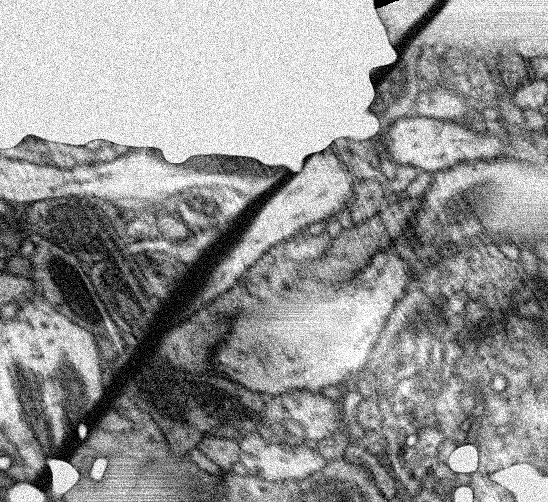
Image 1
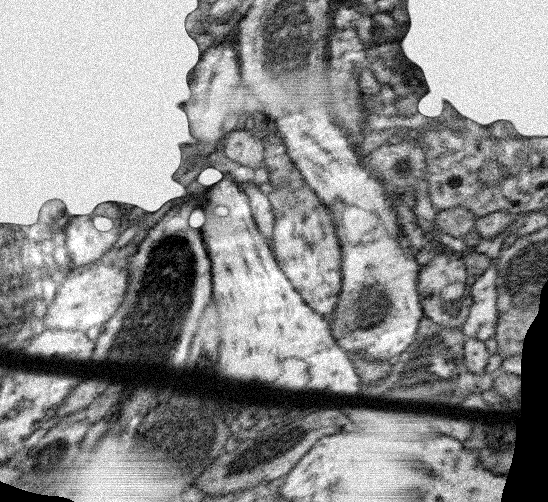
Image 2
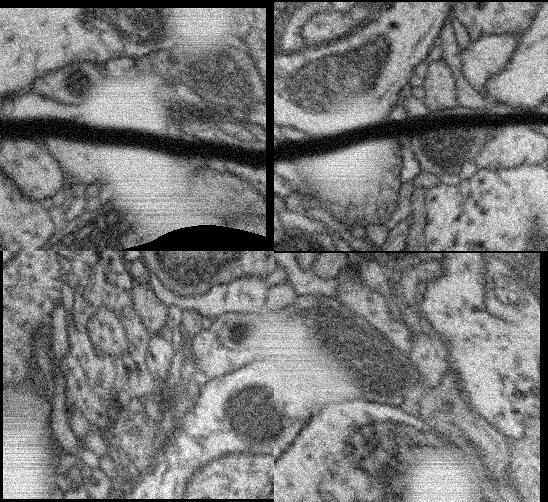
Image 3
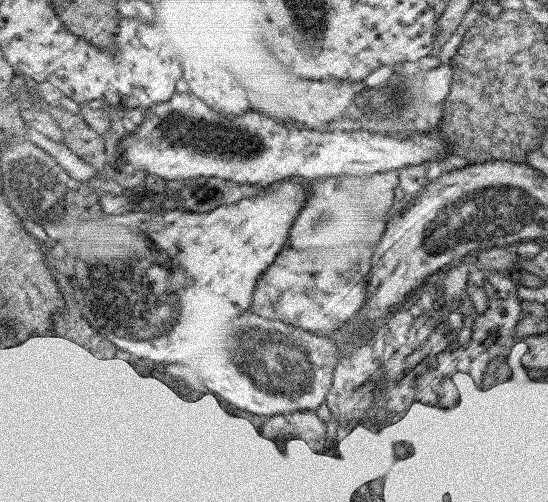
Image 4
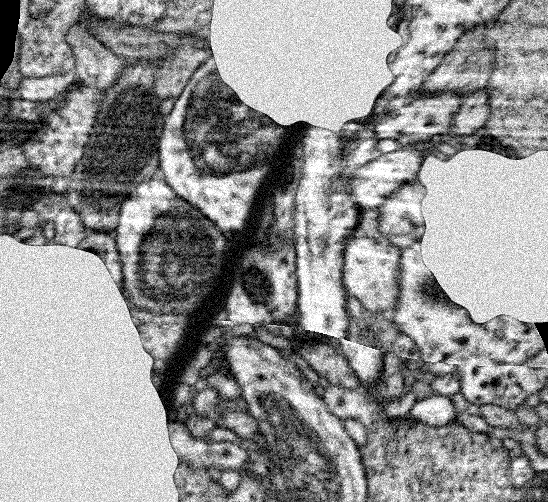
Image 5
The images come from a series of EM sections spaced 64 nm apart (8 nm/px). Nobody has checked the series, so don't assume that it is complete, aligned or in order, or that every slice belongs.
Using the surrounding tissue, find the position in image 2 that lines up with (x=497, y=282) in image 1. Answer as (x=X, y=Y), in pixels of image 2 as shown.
(x=368, y=47)

